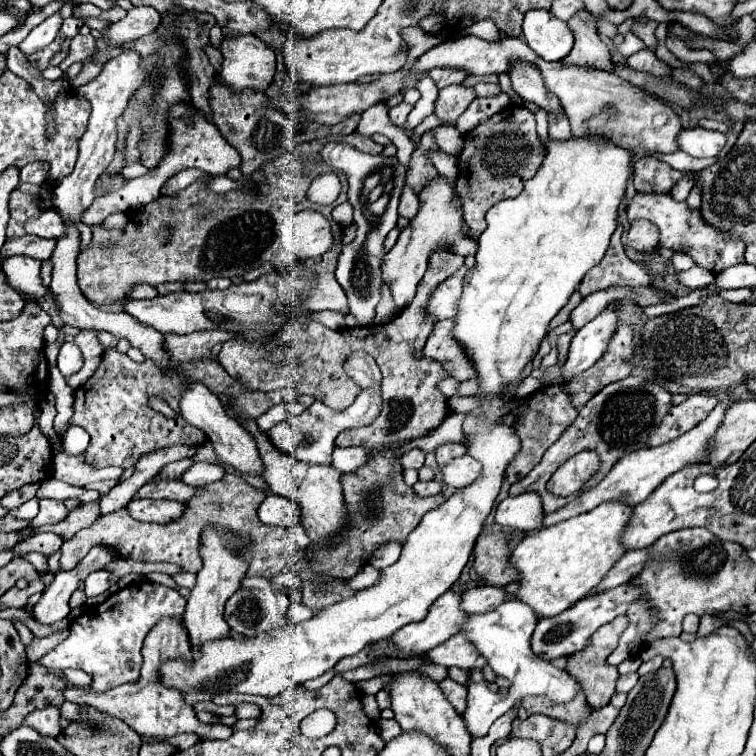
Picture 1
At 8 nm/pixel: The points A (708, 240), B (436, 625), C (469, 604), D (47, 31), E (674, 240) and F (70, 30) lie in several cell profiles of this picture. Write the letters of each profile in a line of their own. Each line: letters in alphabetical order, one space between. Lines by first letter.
A E
B
C
D
F

